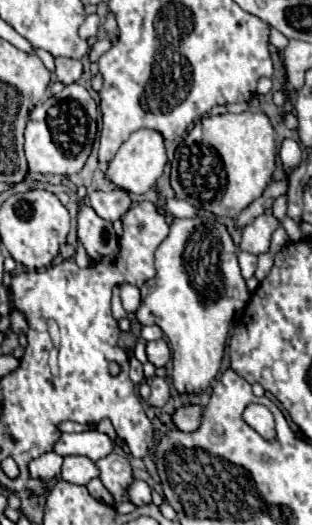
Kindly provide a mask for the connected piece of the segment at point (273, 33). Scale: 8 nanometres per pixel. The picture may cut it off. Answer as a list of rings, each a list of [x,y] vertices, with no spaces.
[[[270,26],[269,41],[272,46],[276,46],[276,48],[278,48],[278,56],[280,56],[280,62],[282,62],[282,54],[284,54],[284,48],[286,48],[286,44],[288,44],[286,36]]]

